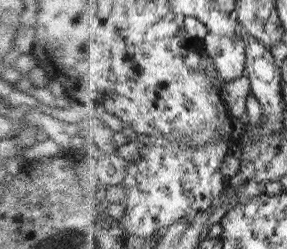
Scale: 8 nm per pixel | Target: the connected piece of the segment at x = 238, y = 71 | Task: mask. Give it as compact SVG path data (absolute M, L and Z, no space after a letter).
M209 33L205 40L206 49L215 60L215 68L224 81L235 81L246 75L246 41L240 35L217 37Z

